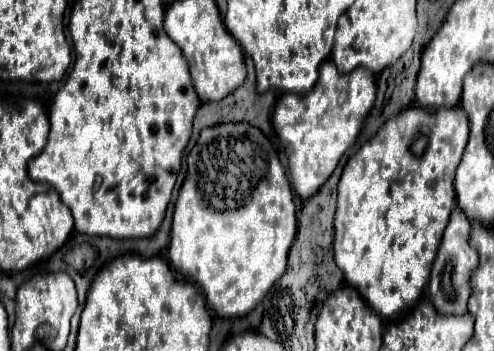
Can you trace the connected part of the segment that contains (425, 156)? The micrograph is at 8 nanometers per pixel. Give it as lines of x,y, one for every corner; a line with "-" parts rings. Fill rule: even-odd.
409,107
391,117
369,141
365,141
343,169
335,213
335,263
343,271
345,281
365,297
381,319
399,319
423,297
449,213
455,209
453,177
467,137
469,119
461,107
439,109
435,113
423,107
-
419,139
425,143
423,151
415,149

